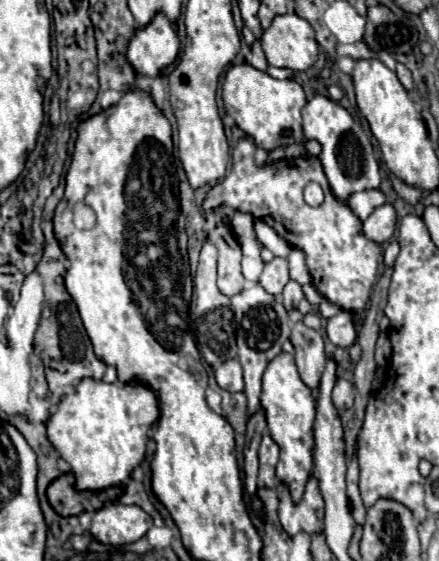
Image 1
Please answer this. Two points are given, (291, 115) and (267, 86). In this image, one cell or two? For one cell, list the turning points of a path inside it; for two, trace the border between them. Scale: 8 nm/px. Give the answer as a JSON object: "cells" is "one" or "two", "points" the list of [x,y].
{"cells":"one","points":[[271,107]]}

